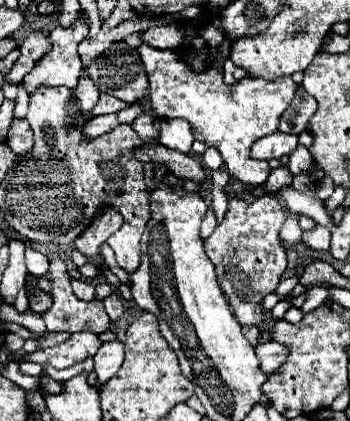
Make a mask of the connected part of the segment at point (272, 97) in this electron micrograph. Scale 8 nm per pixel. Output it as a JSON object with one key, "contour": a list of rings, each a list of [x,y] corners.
{"contour":[[[225,40],[219,48],[213,66],[202,70],[200,74],[196,74],[196,70],[188,70],[188,66],[184,66],[184,62],[180,62],[180,56],[175,50],[158,50],[158,48],[152,48],[148,44],[142,44],[142,46],[138,46],[138,52],[140,52],[140,58],[142,58],[146,74],[148,74],[148,96],[152,110],[160,118],[184,118],[184,120],[188,120],[188,124],[192,126],[194,138],[198,138],[206,146],[214,146],[222,154],[222,160],[234,178],[242,180],[248,186],[258,186],[258,184],[266,182],[266,178],[270,174],[270,166],[268,166],[268,162],[252,160],[252,156],[250,156],[252,144],[258,138],[268,136],[268,134],[278,130],[280,114],[284,114],[286,106],[292,102],[294,90],[298,84],[294,84],[292,78],[280,78],[276,82],[268,82],[262,78],[242,78],[242,80],[236,80],[234,84],[224,84],[222,66],[229,56],[230,44],[229,40]]]}

